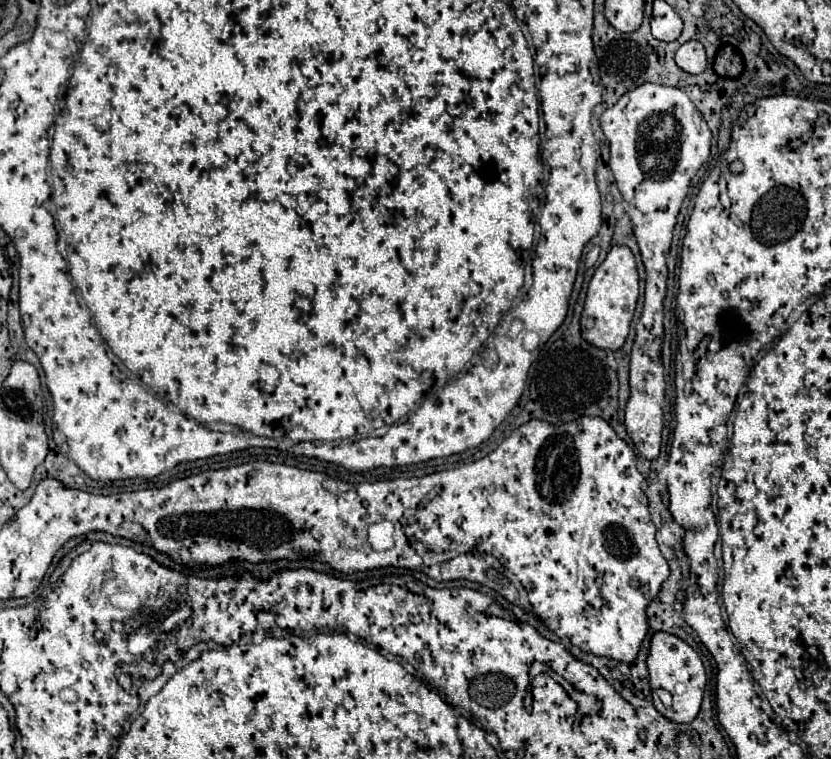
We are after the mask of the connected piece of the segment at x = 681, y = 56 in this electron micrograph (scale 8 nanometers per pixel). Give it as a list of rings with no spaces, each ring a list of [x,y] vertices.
[[[697,40],[685,42],[675,54],[675,62],[681,70],[685,70],[689,74],[701,74],[705,70],[705,64],[707,64],[703,44]]]

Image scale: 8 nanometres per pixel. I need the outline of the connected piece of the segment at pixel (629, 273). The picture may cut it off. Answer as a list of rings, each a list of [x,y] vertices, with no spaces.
[[[613,246],[611,252],[607,254],[605,262],[595,270],[595,274],[589,282],[583,318],[591,316],[595,324],[591,330],[581,328],[583,338],[597,348],[619,350],[625,344],[625,338],[629,334],[637,296],[639,296],[639,278],[637,278],[637,270],[635,270],[635,258],[627,246]]]

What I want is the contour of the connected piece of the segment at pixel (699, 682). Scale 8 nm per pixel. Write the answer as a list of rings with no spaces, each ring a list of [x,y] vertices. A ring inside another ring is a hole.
[[[659,630],[659,632],[653,632],[653,636],[651,636],[647,668],[649,668],[649,682],[651,682],[651,690],[653,690],[655,708],[665,718],[669,718],[673,722],[679,722],[679,724],[693,722],[695,716],[699,714],[703,688],[705,688],[705,670],[703,670],[703,662],[697,656],[697,652],[689,644],[685,644],[681,638]],[[655,688],[665,688],[673,694],[673,706],[671,708],[661,704],[659,696],[655,694]]]

